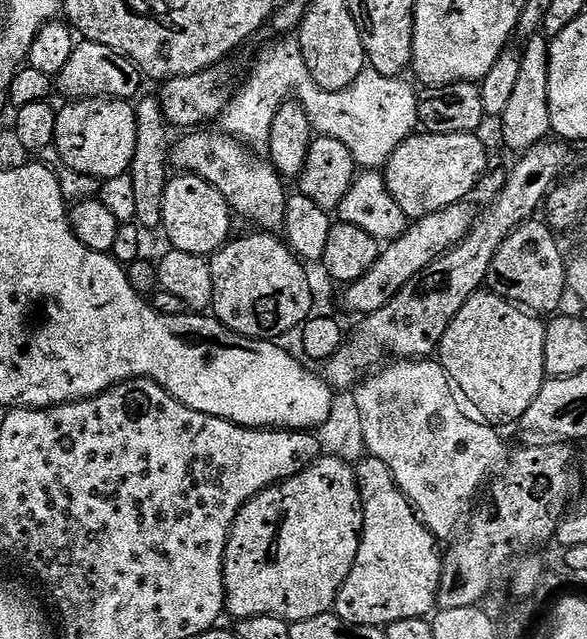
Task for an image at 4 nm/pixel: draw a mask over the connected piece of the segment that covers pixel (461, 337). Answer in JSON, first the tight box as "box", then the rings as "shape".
{"box":[439,291,547,427],"shape":[[[478,291],[455,315],[447,327],[439,346],[441,366],[449,373],[449,378],[468,404],[475,406],[486,421],[494,427],[516,426],[521,416],[531,407],[535,395],[545,386],[547,374],[543,347],[545,346],[546,322],[540,316],[526,311],[519,305],[504,301],[499,295],[488,291]]]}

